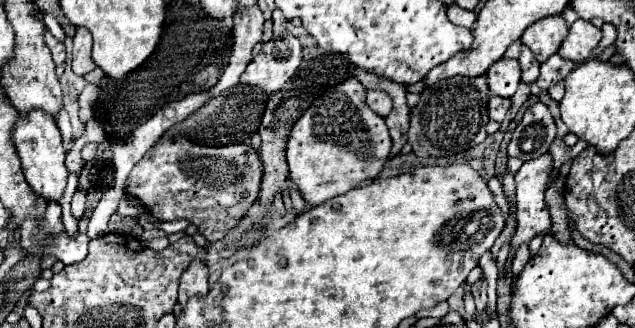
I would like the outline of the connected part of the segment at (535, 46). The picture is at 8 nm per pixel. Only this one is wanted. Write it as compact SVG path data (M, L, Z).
M548 16L532 24L524 34L522 34L522 44L526 44L538 62L548 60L552 54L558 52L564 36L568 34L568 26L562 16Z

